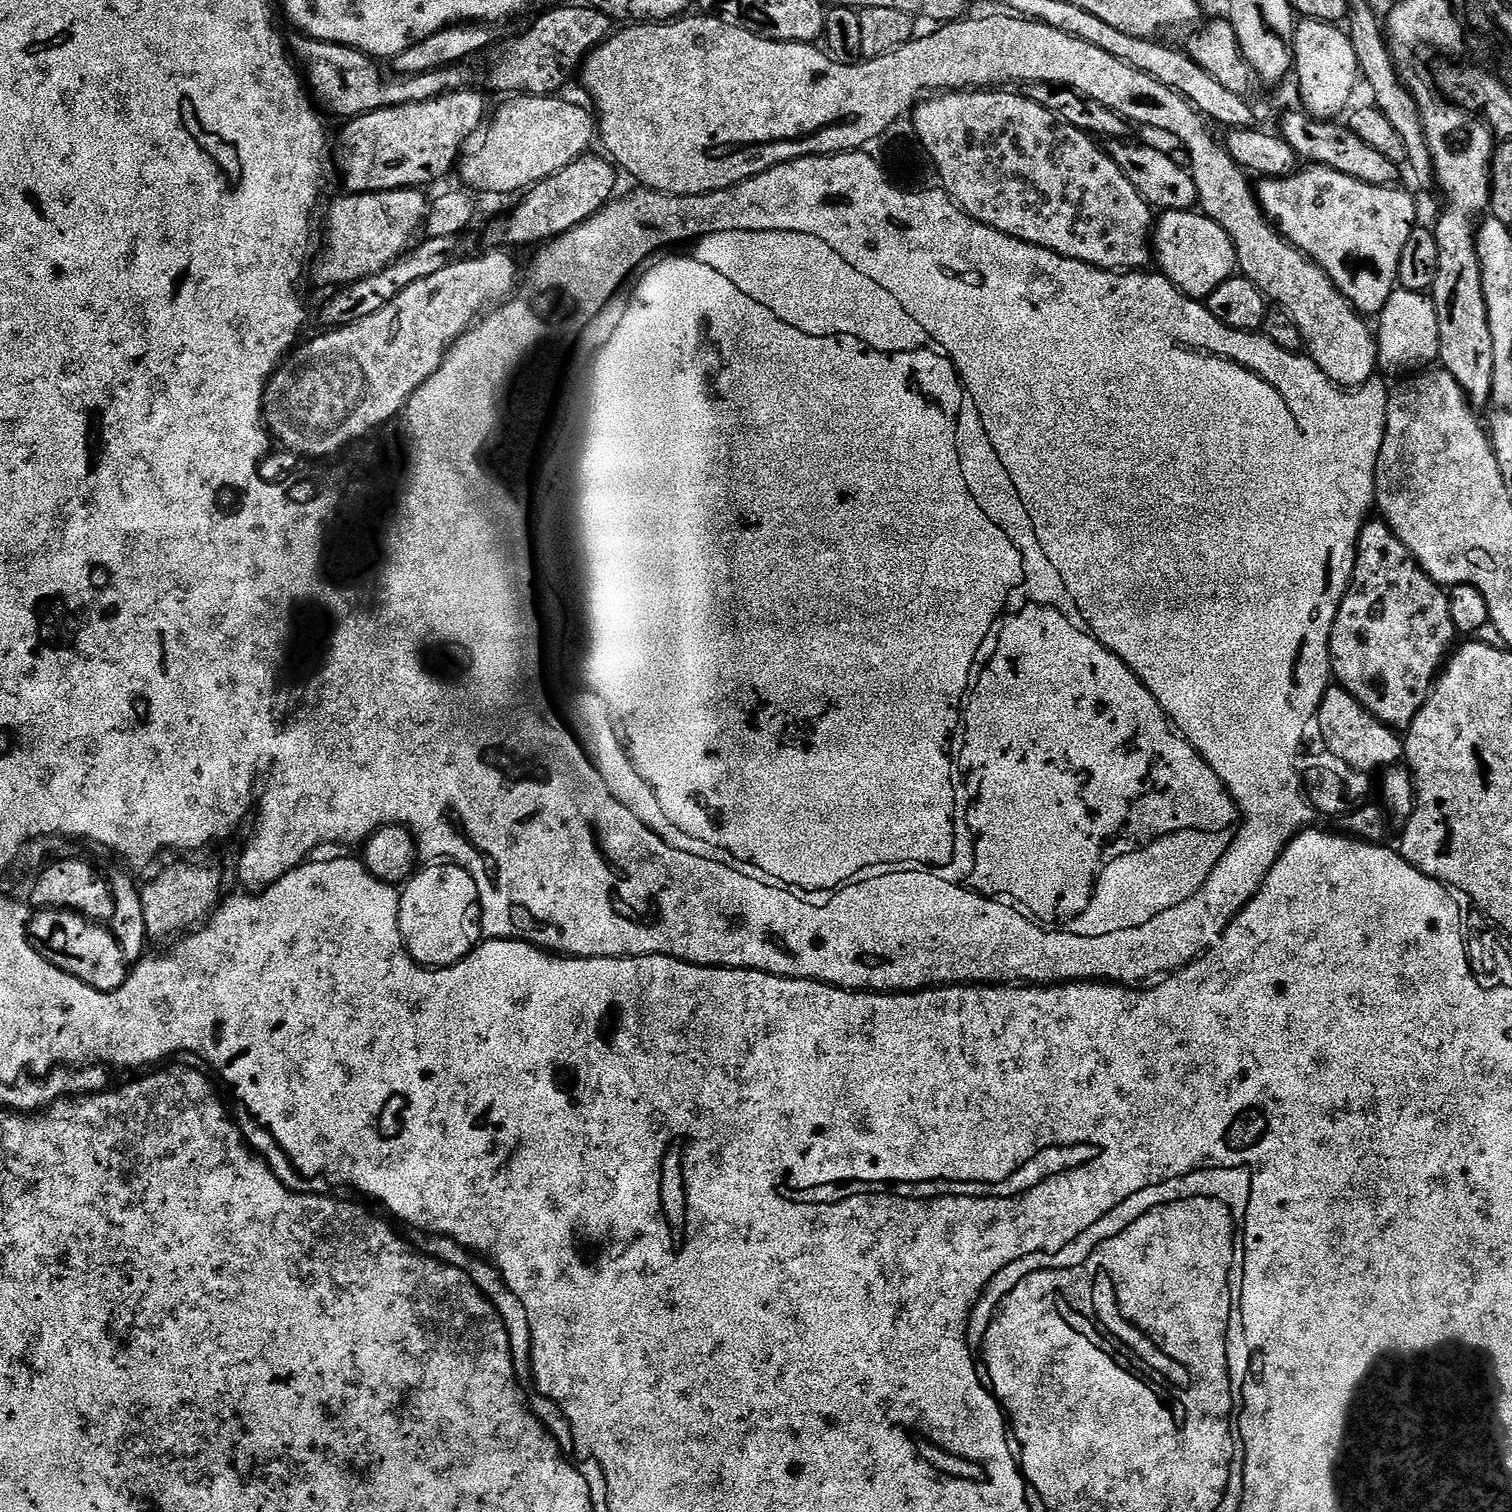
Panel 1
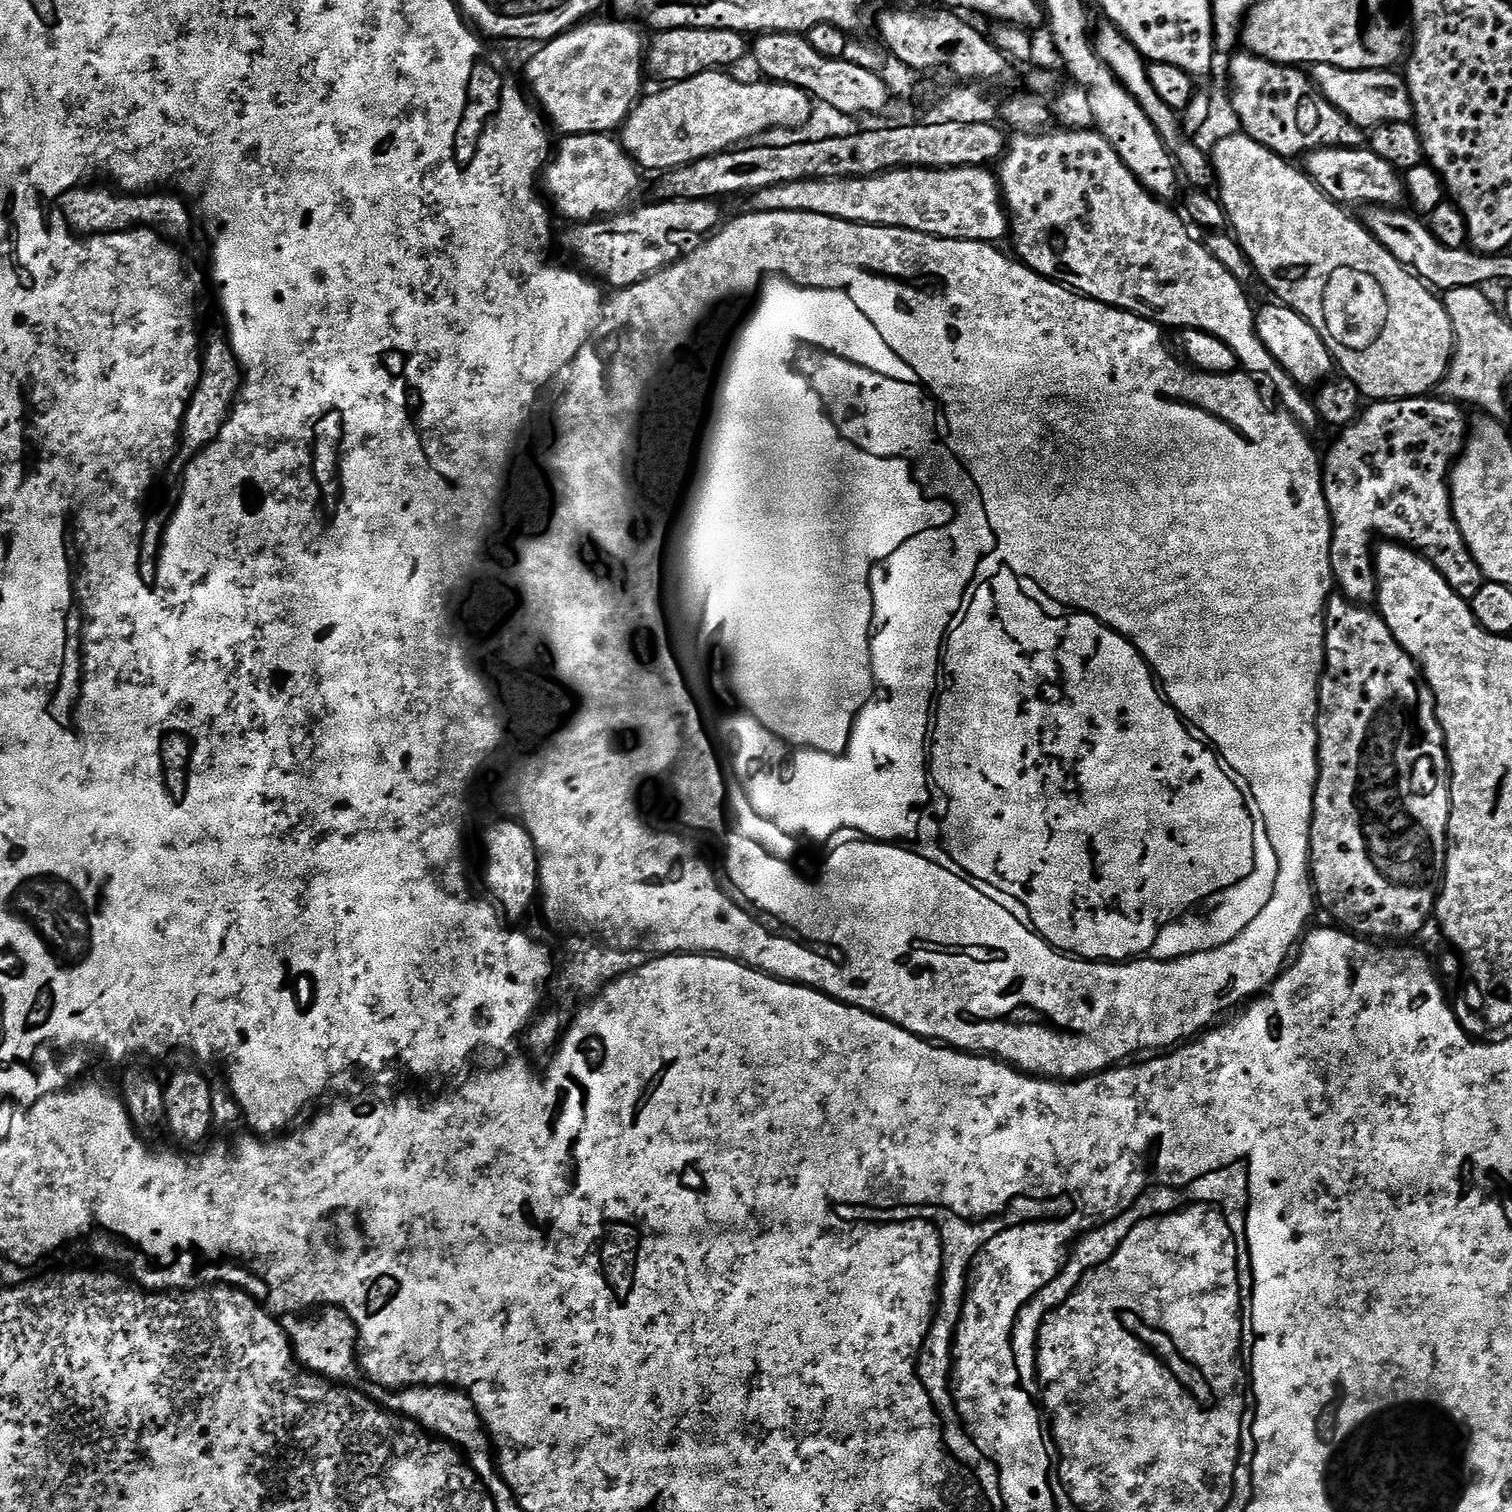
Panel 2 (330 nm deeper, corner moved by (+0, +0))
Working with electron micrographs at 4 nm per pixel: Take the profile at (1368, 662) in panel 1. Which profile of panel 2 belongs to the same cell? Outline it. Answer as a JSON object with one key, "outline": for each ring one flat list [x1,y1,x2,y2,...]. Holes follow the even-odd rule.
{"outline":[[1431,395,1426,396,1410,396,1404,400,1377,400,1369,403,1367,407,1361,411,1360,415,1343,429,1344,432,1336,440,1336,445,1329,450,1328,456,1323,457,1322,471,1324,474,1324,493,1326,494,1326,506,1332,515,1332,575,1335,583,1347,596,1349,600,1357,602,1372,602,1376,598,1376,565,1370,559,1370,548,1368,552,1368,516,1397,516,1408,529,1405,530,1403,539,1420,555,1426,557,1431,564,1436,567,1442,574,1442,578,1446,578,1446,582,1450,582,1450,586,1458,593,1463,600,1471,602,1474,594,1478,594,1478,590,1486,583,1486,577,1482,569,1478,566,1478,562,1472,559,1472,552,1468,548,1467,542,1464,540,1462,530,1456,521,1456,515,1452,512,1452,490,1450,487,1450,473,1453,464,1456,463,1459,455,1464,450,1464,445,1470,436,1470,423,1464,417,1465,410,1457,401,1453,399,1435,398,1432,400]]}

